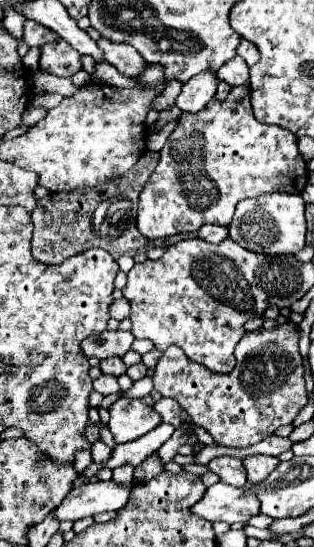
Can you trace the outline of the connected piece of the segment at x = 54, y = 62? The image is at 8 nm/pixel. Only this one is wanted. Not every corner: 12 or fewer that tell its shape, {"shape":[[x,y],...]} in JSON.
{"shape":[[66,40],[42,46],[40,70],[70,78],[82,70]]}

